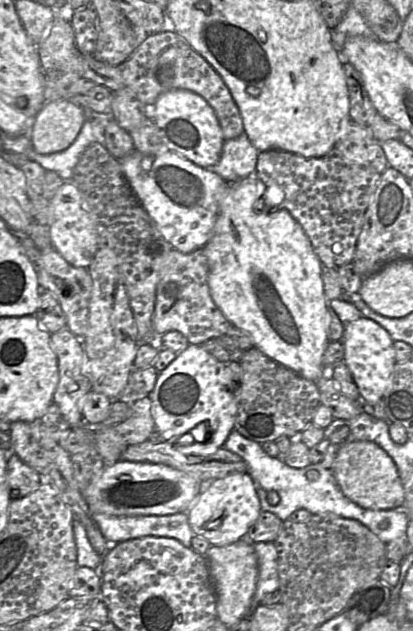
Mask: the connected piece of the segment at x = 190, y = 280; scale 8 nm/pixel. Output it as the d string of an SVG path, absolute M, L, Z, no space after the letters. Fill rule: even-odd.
M173 248L165 257L165 267L156 288L156 301L153 313L155 337L169 331L178 331L188 342L201 345L212 338L227 334L232 325L214 303L208 284L209 265L204 249L182 253Z

